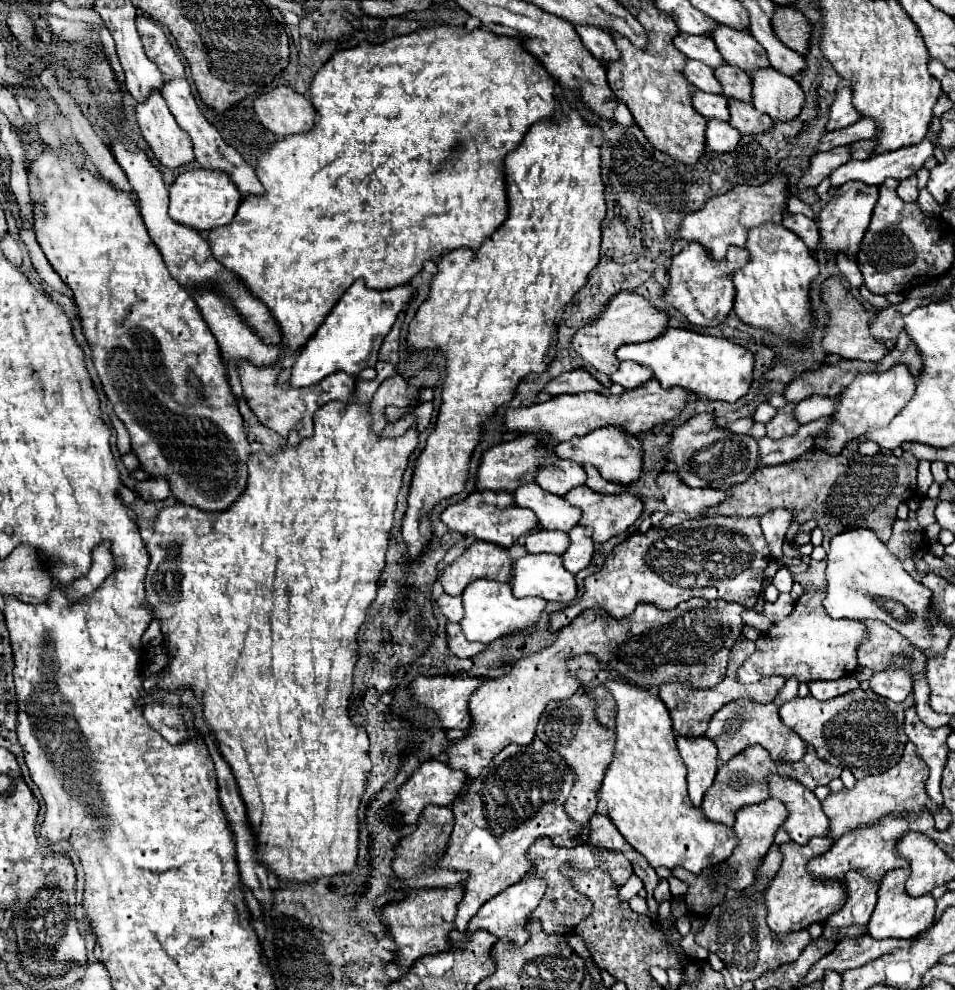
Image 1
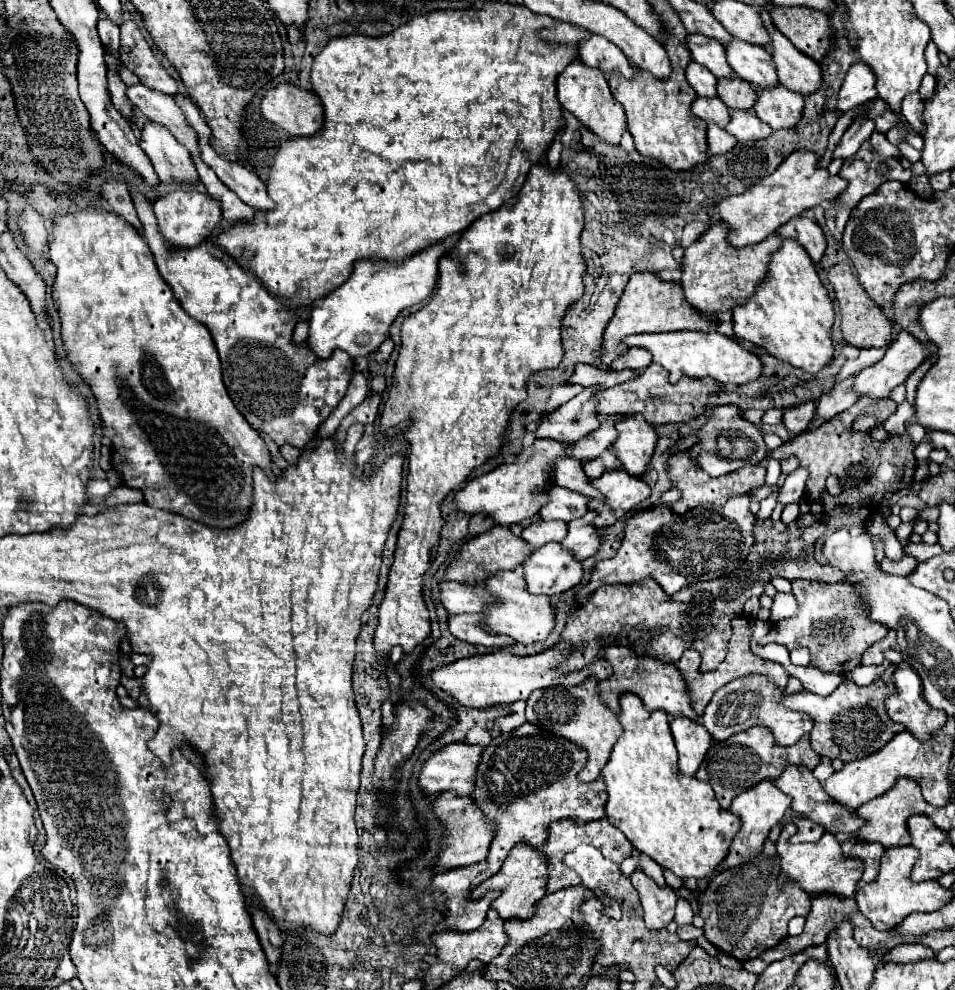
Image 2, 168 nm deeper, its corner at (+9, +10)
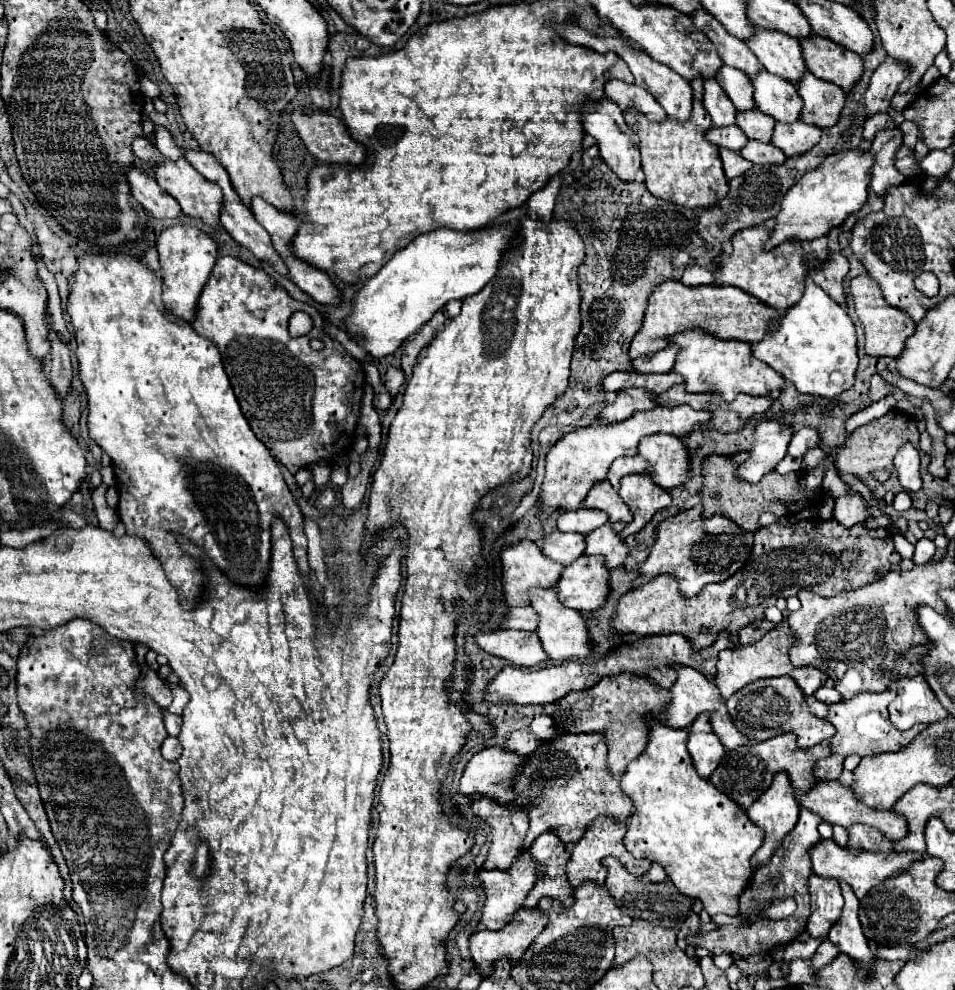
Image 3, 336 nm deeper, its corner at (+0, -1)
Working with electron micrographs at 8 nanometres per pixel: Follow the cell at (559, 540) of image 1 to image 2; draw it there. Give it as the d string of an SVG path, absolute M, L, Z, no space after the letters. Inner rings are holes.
M534 519L530 525L524 527L522 539L532 547L538 549L550 541L562 541L568 533L568 525L564 521L544 521Z

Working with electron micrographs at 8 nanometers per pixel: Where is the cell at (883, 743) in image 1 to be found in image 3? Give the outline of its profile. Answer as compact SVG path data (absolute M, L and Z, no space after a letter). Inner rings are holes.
M887 688L885 692L879 692L879 694L863 692L863 694L857 694L855 698L851 698L851 700L841 700L841 702L829 704L827 720L837 730L835 736L829 742L831 752L839 754L843 758L847 758L851 754L859 754L861 758L865 758L865 756L877 756L877 754L883 754L883 752L899 752L901 748L905 748L921 730L925 730L925 724L913 726L907 732L897 730L891 724L889 714L887 714L887 706L895 696L897 696L897 692L893 688Z

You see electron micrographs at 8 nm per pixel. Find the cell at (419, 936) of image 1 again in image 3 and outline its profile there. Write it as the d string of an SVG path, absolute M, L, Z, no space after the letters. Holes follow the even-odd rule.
M527 856L527 860L519 858L509 870L479 870L477 872L479 882L485 886L485 908L483 908L481 928L499 930L505 926L509 916L521 908L521 902L525 900L525 896L533 888L535 880L537 880L535 872L537 872L537 866L531 864L529 856Z

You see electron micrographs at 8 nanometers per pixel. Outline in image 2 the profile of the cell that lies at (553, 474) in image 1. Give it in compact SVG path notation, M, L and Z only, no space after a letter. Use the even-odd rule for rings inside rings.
M560 459L554 463L554 483L560 487L566 487L570 491L582 493L586 497L598 497L600 501L604 499L604 495L590 483L590 479L586 477L584 469L582 469L582 461L578 459Z

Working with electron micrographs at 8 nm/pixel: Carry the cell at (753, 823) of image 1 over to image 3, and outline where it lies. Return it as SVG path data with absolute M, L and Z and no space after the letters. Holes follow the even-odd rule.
M779 772L779 774L775 776L773 784L769 786L769 790L767 790L759 800L755 800L755 804L751 804L751 808L747 810L749 820L751 820L753 824L757 824L757 826L765 832L765 840L763 840L761 848L759 848L759 850L753 854L753 858L751 858L751 866L753 866L753 868L759 868L759 866L763 866L763 864L769 864L769 860L771 860L771 856L775 854L777 846L781 844L783 836L797 824L799 804L795 802L793 792L795 792L795 790L791 788L787 774L785 774L785 772Z

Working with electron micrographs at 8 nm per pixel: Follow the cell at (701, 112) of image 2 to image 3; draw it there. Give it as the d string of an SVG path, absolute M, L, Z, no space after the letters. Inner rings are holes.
M711 126L707 132L705 132L707 140L715 146L725 146L729 150L735 150L739 152L745 142L747 142L747 136L743 136L743 132L739 132L739 126L731 126L731 128L715 128Z

